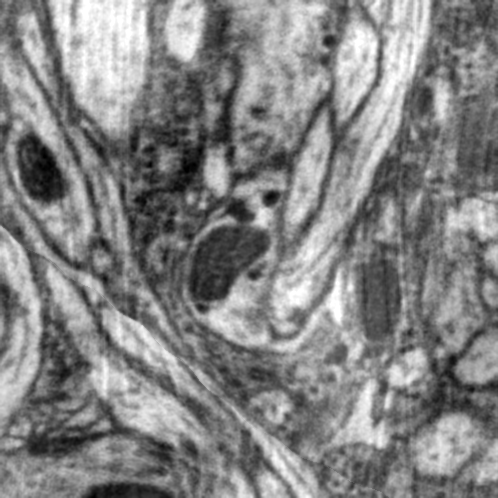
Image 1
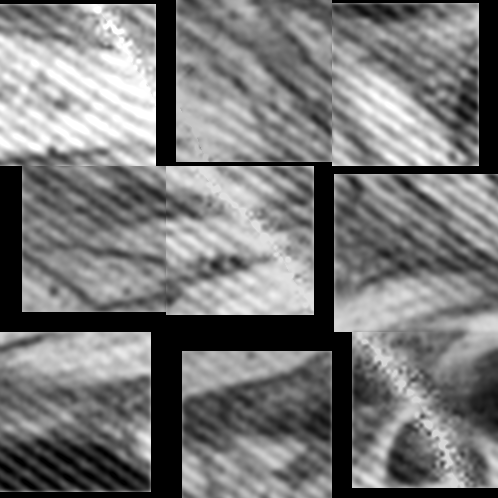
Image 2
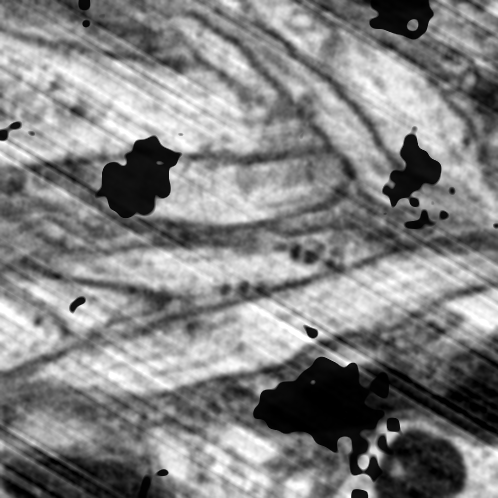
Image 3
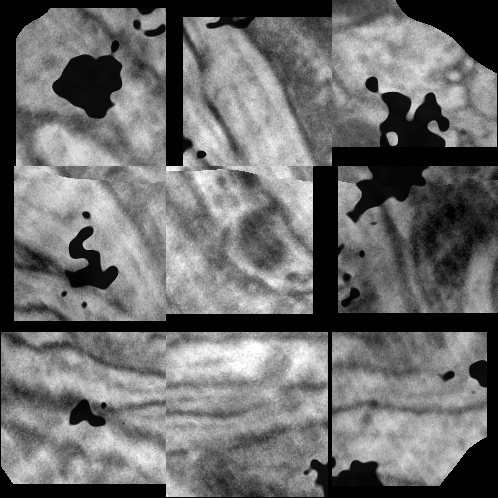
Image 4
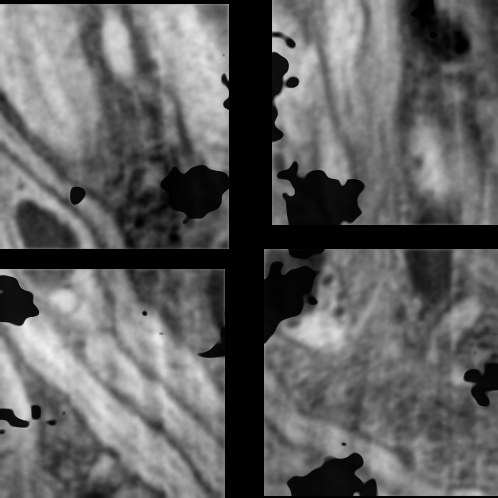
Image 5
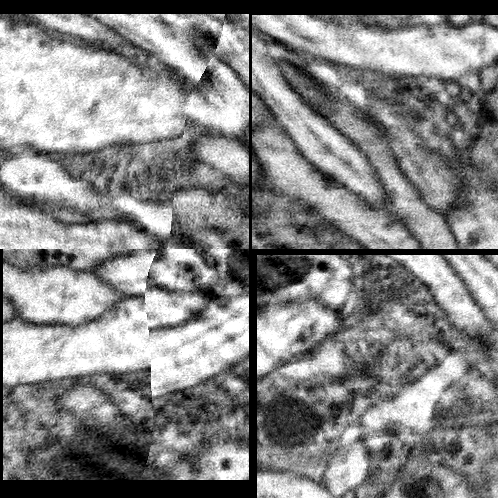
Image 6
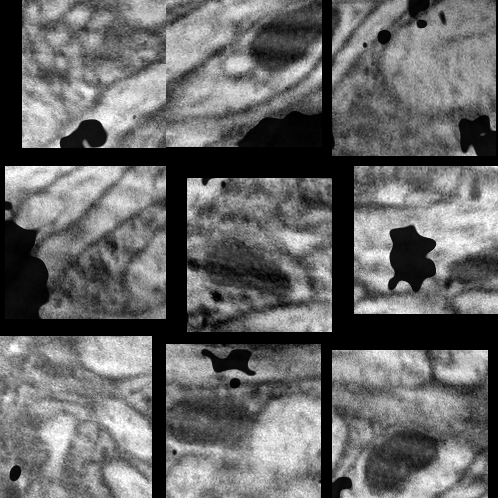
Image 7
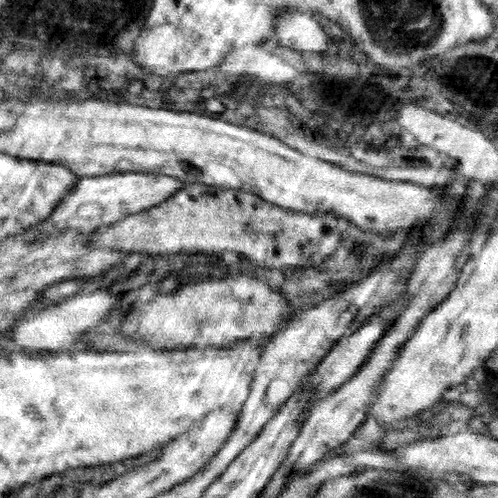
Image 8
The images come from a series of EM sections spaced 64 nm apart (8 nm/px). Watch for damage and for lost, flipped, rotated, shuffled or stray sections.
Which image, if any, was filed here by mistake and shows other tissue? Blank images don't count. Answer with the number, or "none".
none

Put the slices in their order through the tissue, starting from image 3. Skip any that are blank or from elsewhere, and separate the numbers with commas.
3, 2, 8, 4, 6, 1, 5, 7

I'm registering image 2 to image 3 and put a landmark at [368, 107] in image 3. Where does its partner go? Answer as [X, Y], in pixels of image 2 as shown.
[355, 120]

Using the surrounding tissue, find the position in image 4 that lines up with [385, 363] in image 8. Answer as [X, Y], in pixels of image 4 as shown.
[255, 429]

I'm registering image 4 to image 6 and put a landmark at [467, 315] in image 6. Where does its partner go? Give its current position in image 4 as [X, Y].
[424, 357]

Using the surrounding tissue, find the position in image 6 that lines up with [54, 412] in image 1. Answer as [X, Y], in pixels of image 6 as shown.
[445, 105]

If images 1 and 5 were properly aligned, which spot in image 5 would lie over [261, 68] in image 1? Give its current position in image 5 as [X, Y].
[191, 87]

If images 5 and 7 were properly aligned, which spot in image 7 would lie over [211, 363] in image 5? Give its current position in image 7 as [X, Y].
[155, 209]

